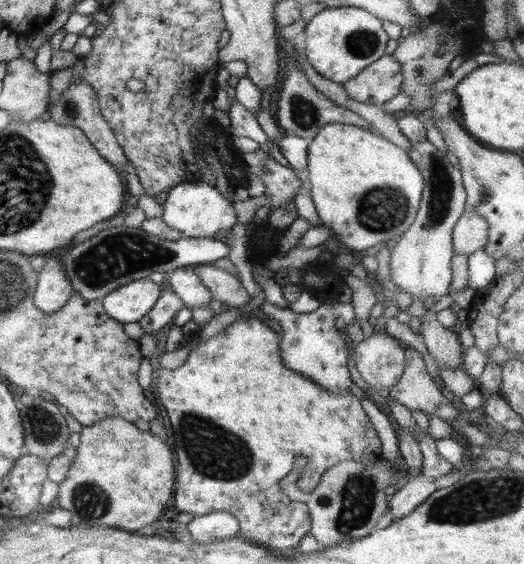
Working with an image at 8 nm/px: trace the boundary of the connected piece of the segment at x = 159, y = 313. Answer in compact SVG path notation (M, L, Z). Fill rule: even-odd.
M162 286L160 297L154 307L141 319L139 324L145 333L156 334L164 325L172 324L180 309L187 305L167 286Z

